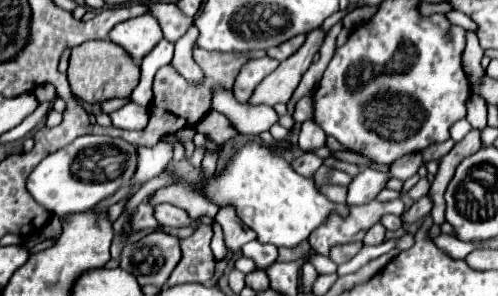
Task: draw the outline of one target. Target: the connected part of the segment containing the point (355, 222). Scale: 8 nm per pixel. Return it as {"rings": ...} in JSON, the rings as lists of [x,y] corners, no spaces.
{"rings":[[[400,198],[390,200],[390,202],[378,202],[372,200],[362,206],[350,206],[350,216],[348,218],[338,218],[330,216],[320,228],[316,228],[310,236],[310,246],[318,252],[328,256],[330,248],[334,244],[344,244],[344,242],[354,242],[362,240],[366,230],[380,222],[384,214],[396,214],[400,216],[404,212],[404,202]]]}

